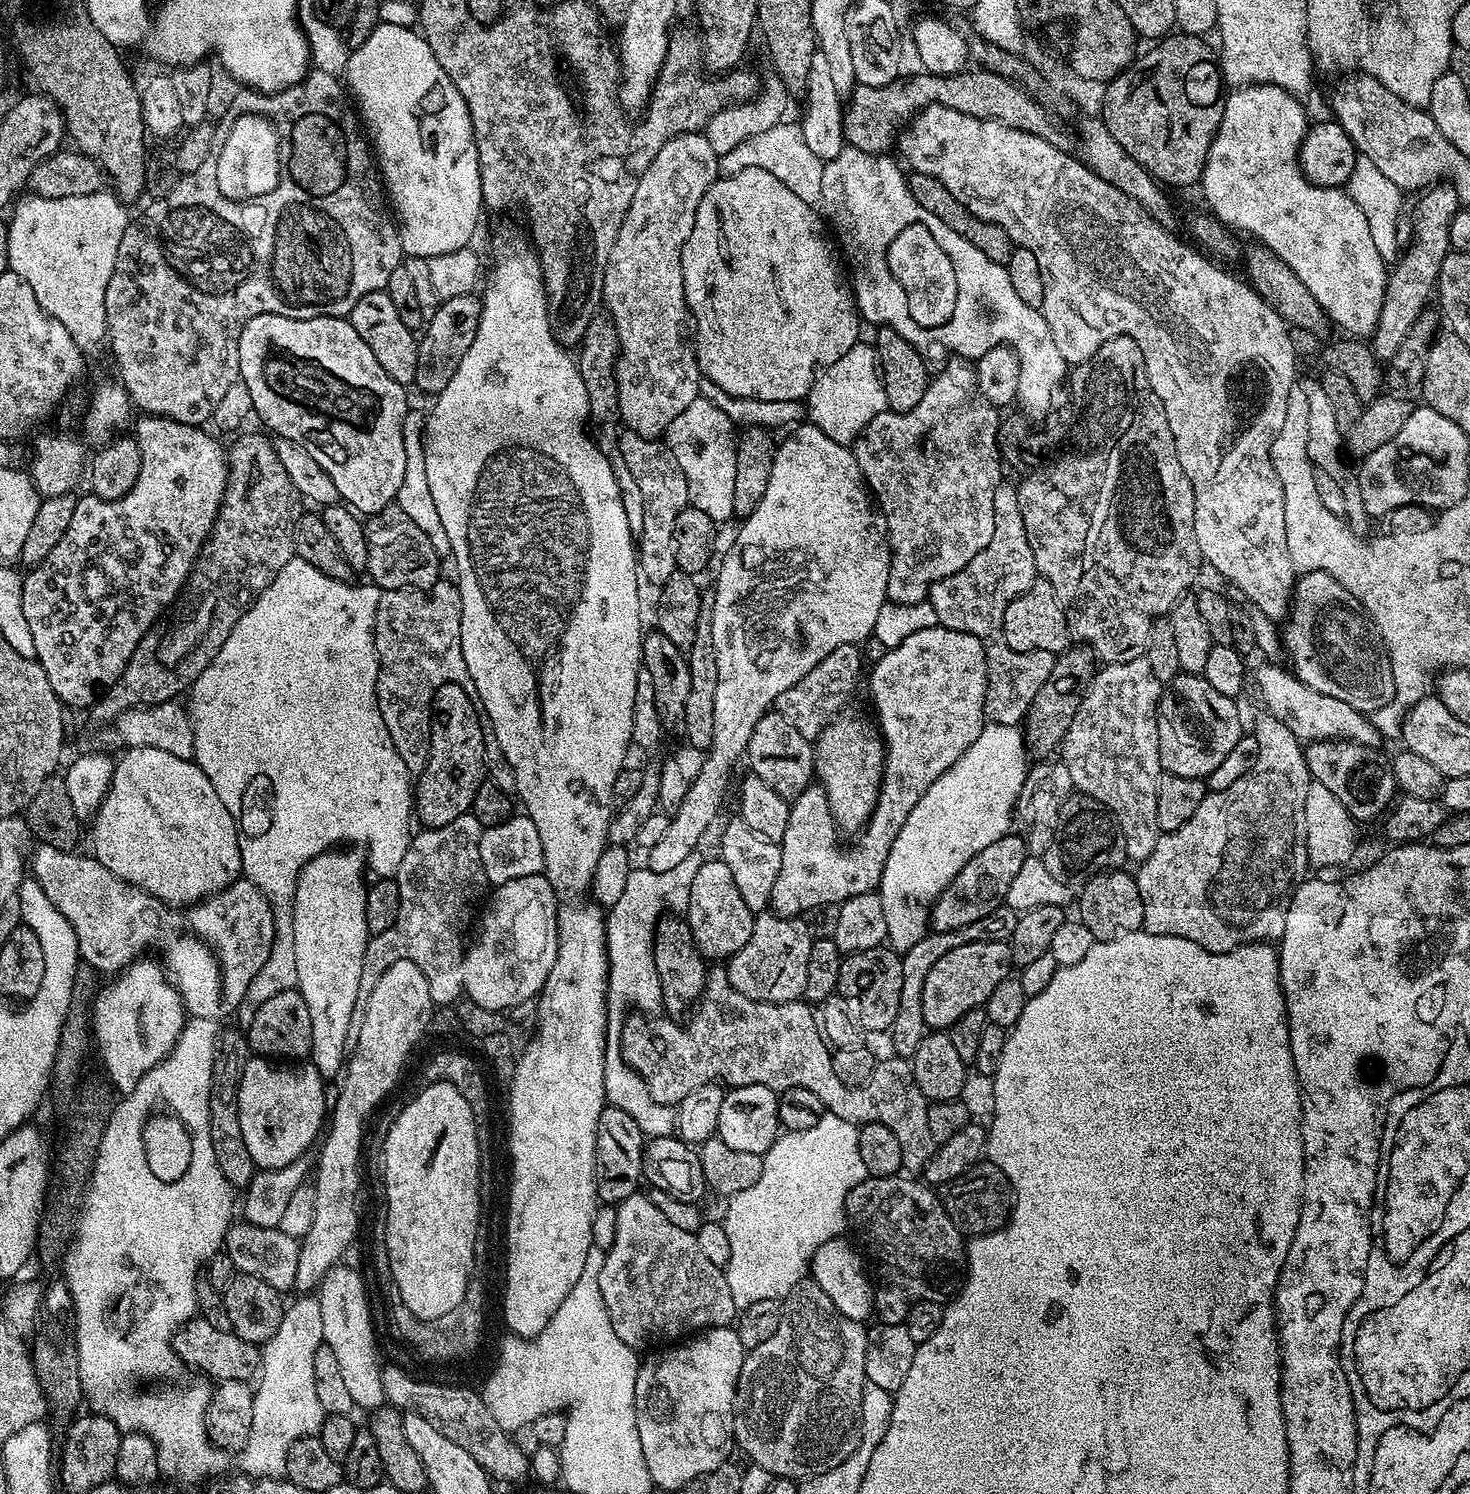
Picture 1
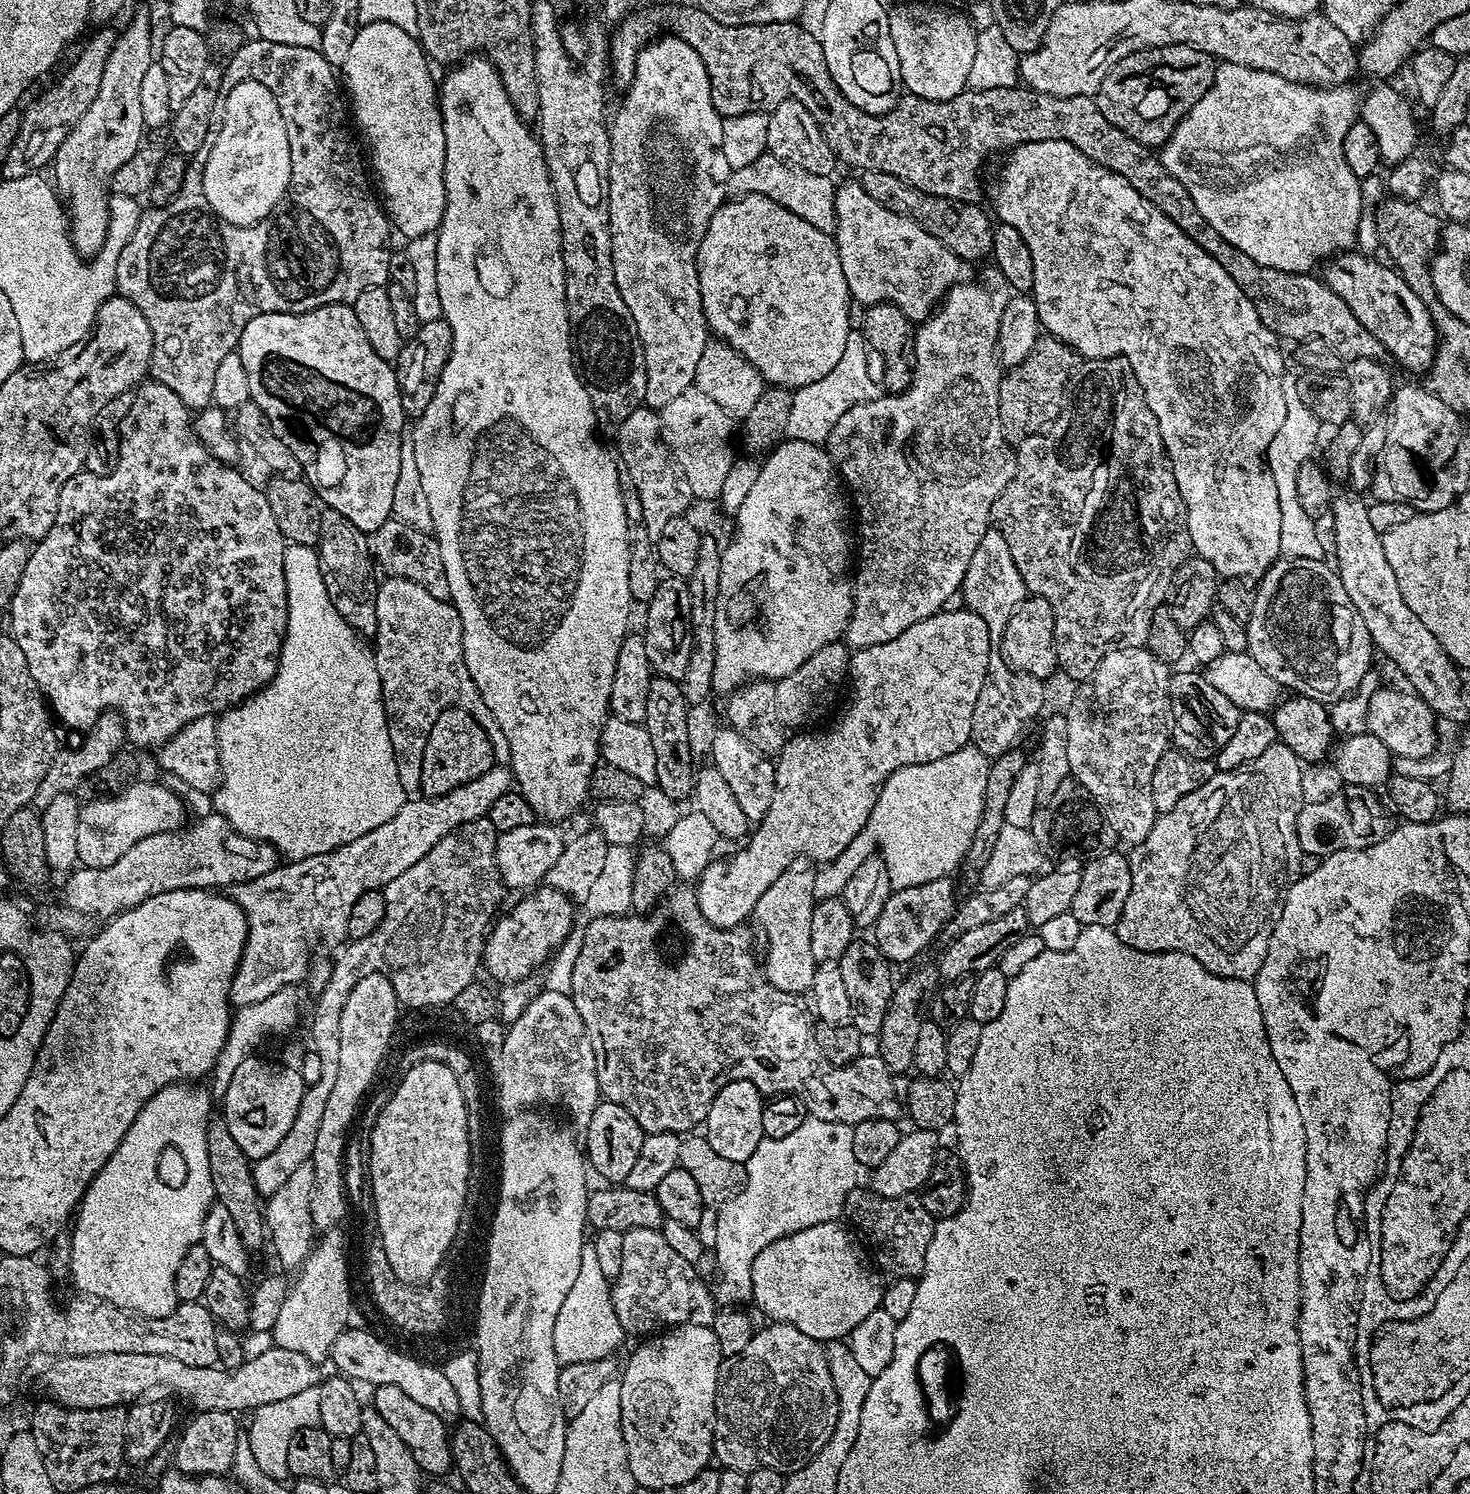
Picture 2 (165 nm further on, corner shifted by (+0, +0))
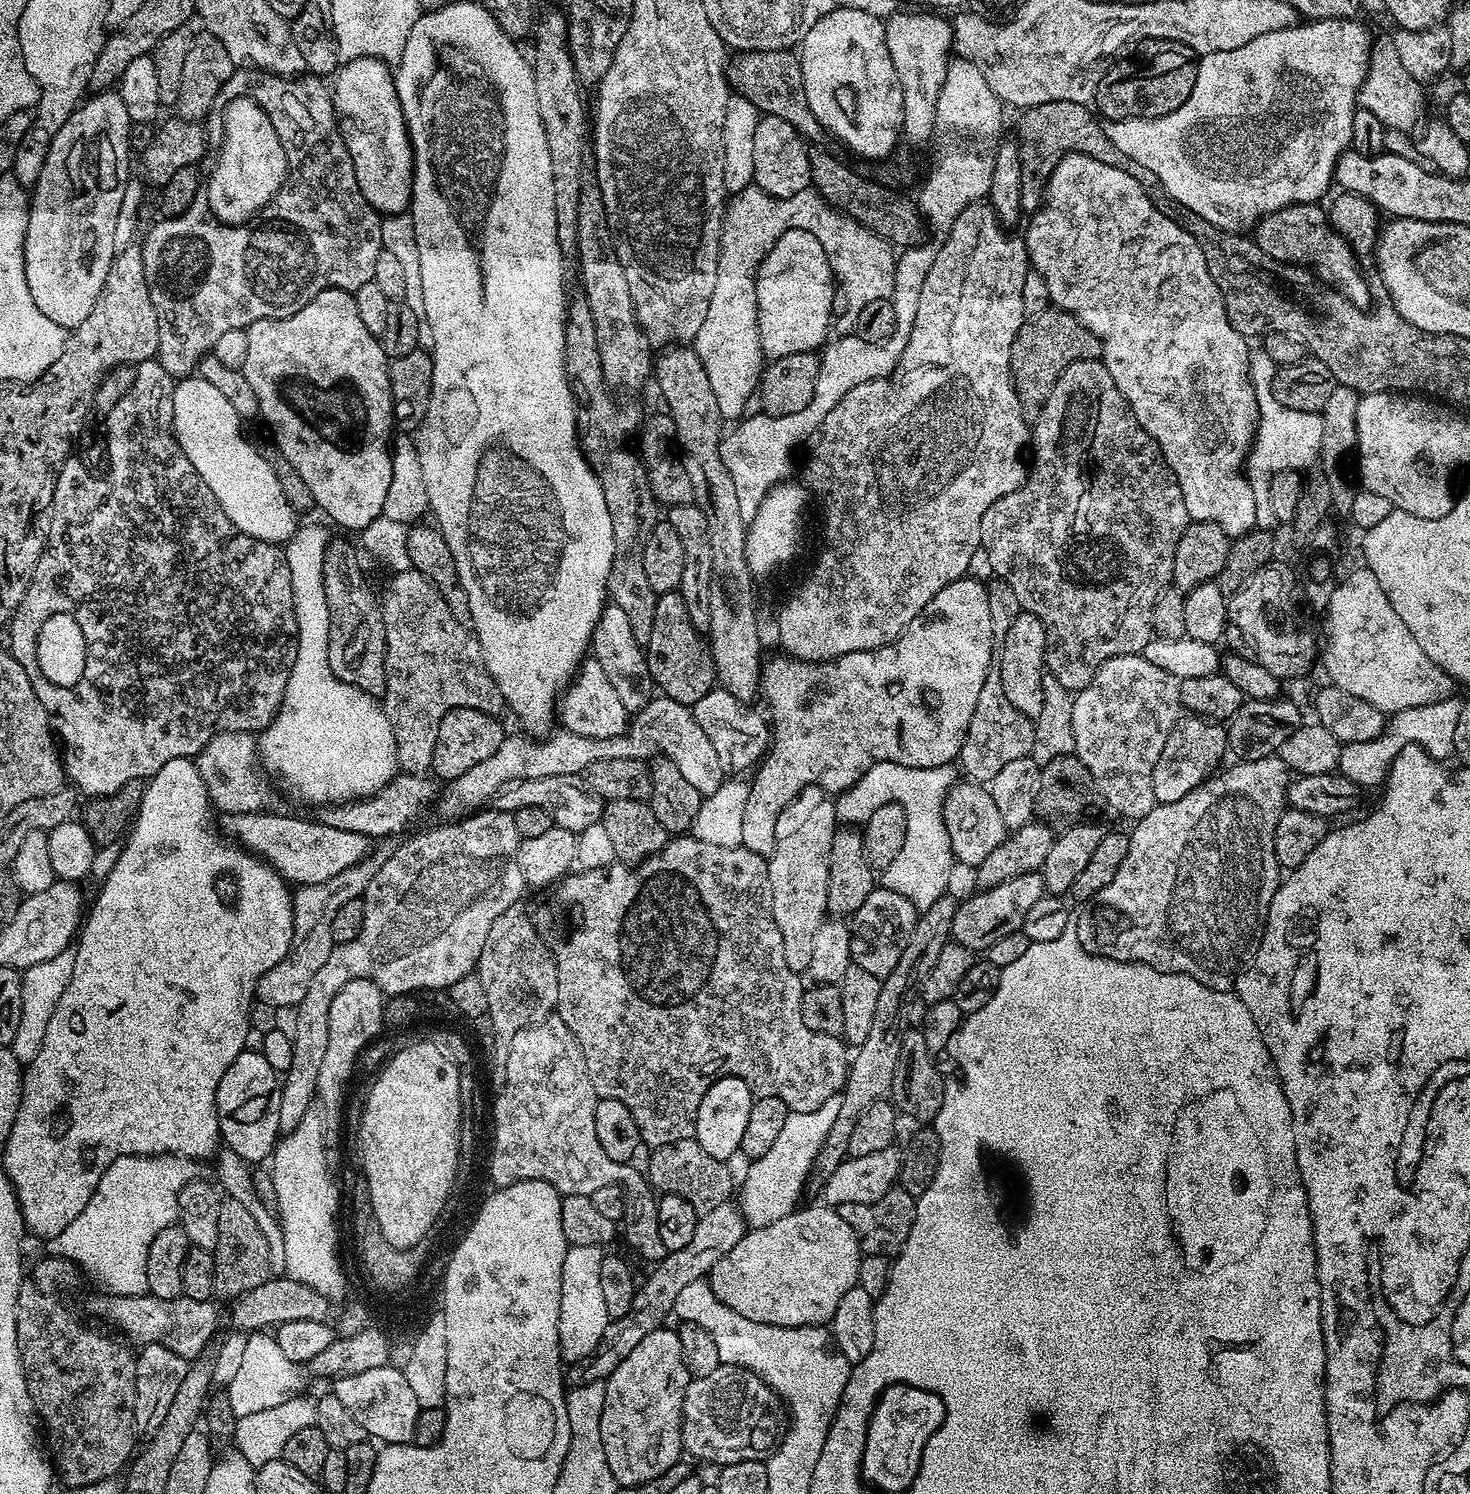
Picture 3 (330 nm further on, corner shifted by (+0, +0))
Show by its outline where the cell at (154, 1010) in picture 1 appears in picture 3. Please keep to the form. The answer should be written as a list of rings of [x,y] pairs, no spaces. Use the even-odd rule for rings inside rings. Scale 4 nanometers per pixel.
[[[174,758],[170,762],[166,762],[166,766],[162,766],[162,770],[155,772],[144,784],[144,797],[123,844],[124,849],[121,850],[120,857],[116,860],[116,865],[109,870],[108,877],[104,880],[104,889],[97,894],[96,901],[93,904],[91,901],[90,907],[87,909],[86,919],[83,921],[78,933],[78,943],[75,945],[74,975],[70,977],[70,986],[66,986],[62,998],[58,998],[58,1006],[54,1006],[54,1014],[46,1026],[46,1038],[42,1038],[42,1050],[38,1050],[36,1057],[27,1061],[26,1067],[23,1069],[21,1105],[18,1106],[17,1118],[14,1119],[13,1129],[10,1130],[7,1140],[2,1144],[2,1149],[4,1149],[2,1171],[10,1178],[12,1187],[16,1190],[16,1200],[20,1204],[24,1227],[31,1235],[33,1232],[36,1236],[44,1236],[43,1238],[51,1238],[62,1234],[62,1230],[66,1230],[66,1226],[70,1226],[70,1222],[74,1222],[74,1218],[78,1218],[78,1214],[82,1214],[82,1210],[86,1206],[86,1202],[90,1202],[90,1198],[94,1194],[102,1174],[106,1174],[109,1166],[120,1156],[162,1156],[167,1154],[169,1156],[186,1156],[190,1160],[203,1162],[207,1156],[212,1158],[217,1155],[218,1146],[216,1144],[218,1145],[220,1140],[220,1127],[216,1117],[218,1082],[222,1082],[222,1074],[226,1074],[226,1070],[230,1070],[230,1062],[234,1062],[234,1058],[238,1058],[238,1054],[245,1051],[247,1044],[244,1043],[248,1040],[248,1011],[251,1010],[252,1004],[254,1005],[257,982],[262,978],[262,974],[274,970],[274,966],[278,966],[278,962],[282,962],[282,958],[286,958],[286,954],[292,948],[292,935],[294,934],[293,889],[288,881],[284,877],[279,876],[265,860],[240,847],[239,843],[233,842],[228,838],[222,838],[221,833],[214,827],[214,809],[211,800],[208,798],[206,786],[196,769],[195,759]]]

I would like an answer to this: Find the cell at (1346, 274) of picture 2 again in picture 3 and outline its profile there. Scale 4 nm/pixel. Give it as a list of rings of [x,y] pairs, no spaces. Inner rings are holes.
[[[1316,202],[1291,204],[1282,210],[1269,212],[1254,226],[1254,243],[1275,261],[1307,266],[1321,281],[1331,284],[1352,305],[1367,309],[1370,288],[1358,270],[1356,254],[1346,239],[1327,224],[1327,211]]]

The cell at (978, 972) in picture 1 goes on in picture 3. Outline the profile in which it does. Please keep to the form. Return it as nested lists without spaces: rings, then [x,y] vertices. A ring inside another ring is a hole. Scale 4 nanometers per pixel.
[[[1040,872],[1020,874],[1018,878],[1010,878],[1010,882],[1002,882],[993,888],[973,893],[969,900],[959,901],[953,918],[951,939],[977,954],[987,953],[988,948],[998,942],[998,938],[1006,938],[1006,934],[1021,931],[1026,914],[1030,914],[1034,902],[1038,902],[1046,894],[1044,878]]]

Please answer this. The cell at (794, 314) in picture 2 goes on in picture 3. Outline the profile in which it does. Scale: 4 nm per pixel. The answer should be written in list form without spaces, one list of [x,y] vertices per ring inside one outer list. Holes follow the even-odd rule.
[[[786,230],[786,234],[782,234],[778,242],[774,242],[770,254],[766,254],[756,270],[756,313],[765,357],[773,361],[786,358],[786,354],[802,354],[823,349],[829,339],[828,327],[834,323],[831,304],[837,291],[826,250],[822,250],[822,242],[818,242],[818,238],[814,238],[814,234],[806,230]]]

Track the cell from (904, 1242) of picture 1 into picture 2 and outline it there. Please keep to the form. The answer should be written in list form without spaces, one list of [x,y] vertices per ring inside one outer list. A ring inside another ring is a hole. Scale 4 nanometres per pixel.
[[[858,1186],[846,1198],[843,1215],[866,1245],[871,1259],[885,1273],[888,1271],[889,1277],[916,1278],[923,1272],[926,1246],[930,1246],[930,1238],[936,1229],[936,1220],[928,1213],[919,1195],[888,1198],[879,1196],[871,1190],[863,1192],[863,1187]]]

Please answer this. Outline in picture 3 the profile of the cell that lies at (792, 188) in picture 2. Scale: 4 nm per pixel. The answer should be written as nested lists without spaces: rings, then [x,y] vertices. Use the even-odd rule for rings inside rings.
[[[750,187],[735,193],[727,201],[724,209],[724,221],[720,224],[720,253],[718,254],[718,278],[714,281],[714,295],[710,298],[710,306],[706,310],[706,318],[702,322],[702,330],[698,330],[694,347],[702,362],[702,370],[706,370],[706,378],[710,378],[710,387],[714,389],[714,398],[718,401],[718,410],[725,421],[736,422],[745,415],[748,403],[753,403],[758,392],[760,377],[766,367],[766,357],[762,350],[760,331],[758,330],[758,314],[756,313],[756,270],[760,263],[770,254],[774,242],[786,234],[786,230],[806,230],[822,242],[822,250],[826,250],[826,258],[832,267],[832,274],[838,291],[846,296],[849,310],[859,314],[862,306],[870,306],[870,302],[891,300],[894,290],[894,270],[897,253],[893,245],[874,234],[866,226],[862,226],[854,218],[841,214],[831,204],[821,198],[819,192],[809,190],[799,192],[790,198],[778,198],[766,194],[758,187]]]

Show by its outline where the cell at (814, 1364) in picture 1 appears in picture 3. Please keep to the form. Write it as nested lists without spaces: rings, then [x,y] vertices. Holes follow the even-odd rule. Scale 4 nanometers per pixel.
[[[719,1364],[716,1370],[705,1377],[689,1379],[688,1389],[682,1406],[680,1443],[683,1451],[696,1460],[709,1460],[715,1466],[746,1462],[747,1460],[767,1461],[776,1449],[778,1438],[786,1431],[786,1412],[775,1390],[758,1374],[732,1364]]]

